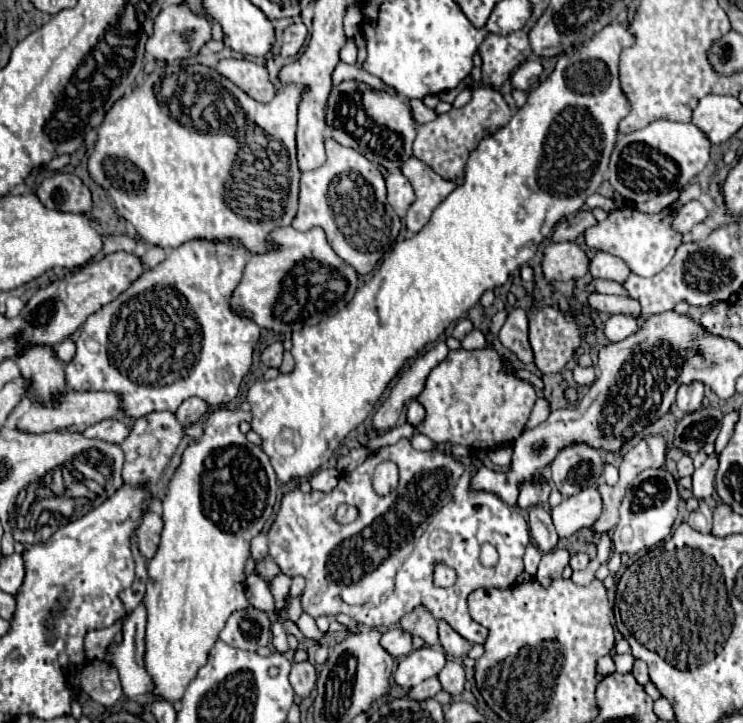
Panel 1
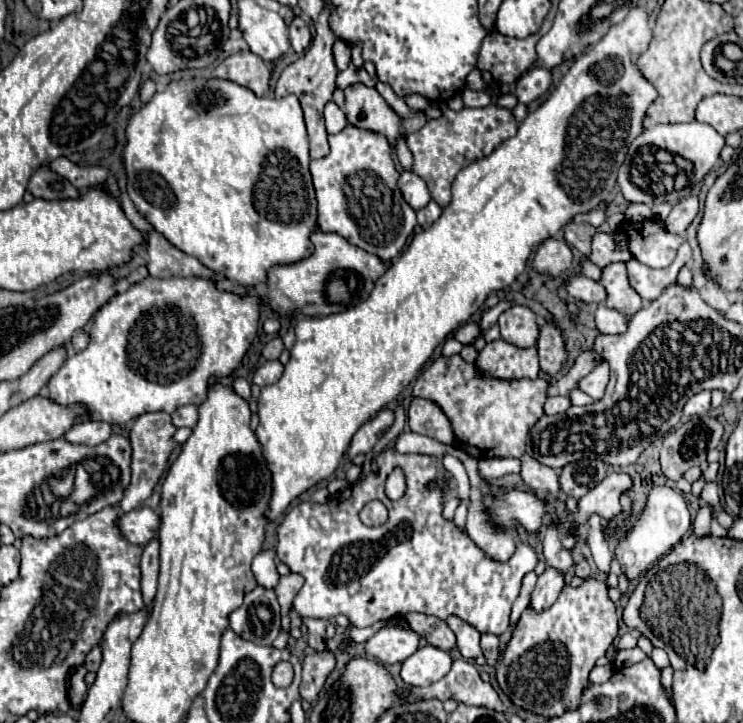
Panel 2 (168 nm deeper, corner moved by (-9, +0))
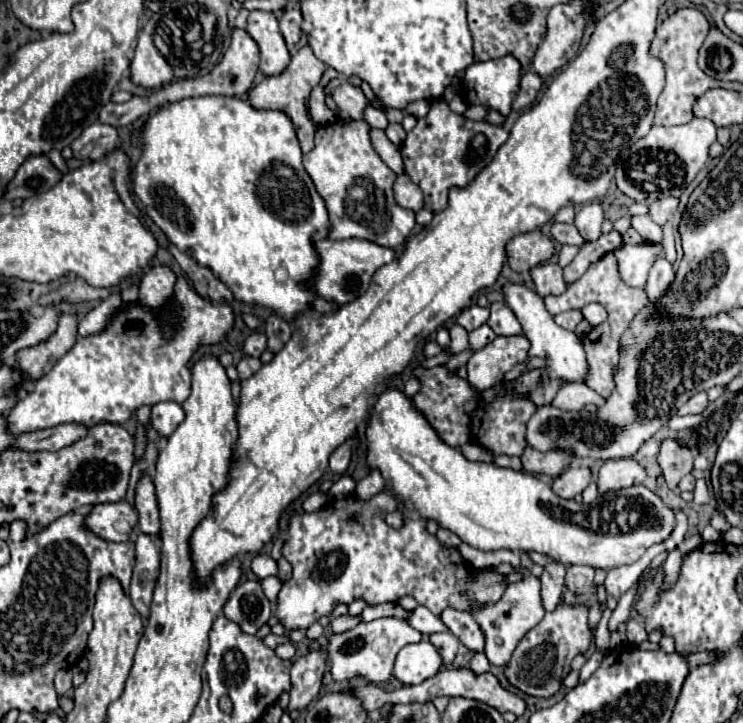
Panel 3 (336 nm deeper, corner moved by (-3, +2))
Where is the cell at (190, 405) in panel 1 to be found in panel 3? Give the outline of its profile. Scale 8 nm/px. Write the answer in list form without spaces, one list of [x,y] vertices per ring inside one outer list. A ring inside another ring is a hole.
[[[163,401],[151,407],[151,427],[161,437],[169,437],[181,421],[183,421],[183,409],[175,401]]]

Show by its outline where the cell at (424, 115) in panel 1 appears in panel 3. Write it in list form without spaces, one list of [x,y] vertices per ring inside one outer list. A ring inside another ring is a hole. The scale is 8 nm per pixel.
[[[391,123],[387,129],[385,129],[385,133],[387,133],[387,137],[389,137],[389,141],[391,143],[395,143],[395,145],[401,145],[403,141],[405,141],[405,129],[399,125],[399,123]]]

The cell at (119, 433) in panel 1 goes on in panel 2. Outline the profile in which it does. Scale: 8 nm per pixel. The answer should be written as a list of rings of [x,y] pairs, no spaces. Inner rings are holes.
[[[87,421],[87,423],[81,423],[81,425],[73,427],[71,431],[67,431],[65,439],[69,439],[71,443],[97,445],[97,443],[103,443],[105,439],[109,439],[111,435],[113,435],[113,427],[109,423]]]

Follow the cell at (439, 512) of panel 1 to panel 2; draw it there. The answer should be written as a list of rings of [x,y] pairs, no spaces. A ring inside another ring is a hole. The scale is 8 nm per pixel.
[[[383,449],[377,455],[375,463],[377,471],[369,471],[359,483],[349,485],[343,493],[333,495],[327,503],[297,503],[277,527],[275,551],[279,561],[285,563],[293,573],[305,577],[305,585],[293,601],[293,609],[301,617],[315,619],[331,619],[337,615],[345,615],[355,627],[369,627],[377,621],[405,617],[413,611],[435,615],[439,619],[457,615],[469,625],[473,625],[479,633],[493,633],[497,637],[503,635],[509,627],[511,605],[519,595],[521,579],[537,565],[535,549],[529,543],[521,541],[509,561],[497,561],[491,559],[481,547],[477,547],[473,539],[465,531],[461,531],[451,519],[445,519],[441,515],[443,495],[449,491],[451,477],[441,465],[439,457],[423,453],[401,455],[395,449]],[[395,465],[401,465],[405,471],[407,491],[399,501],[389,501],[383,493],[383,485]],[[373,499],[379,499],[389,511],[389,519],[381,527],[367,527],[359,521],[361,507]]]

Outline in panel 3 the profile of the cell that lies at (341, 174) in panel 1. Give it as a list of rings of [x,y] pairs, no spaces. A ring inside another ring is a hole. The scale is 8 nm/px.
[[[339,117],[335,123],[317,127],[315,147],[303,155],[303,165],[319,195],[325,199],[333,225],[331,239],[357,237],[391,249],[407,241],[415,227],[415,213],[395,203],[393,181],[397,175],[375,153],[365,121]]]

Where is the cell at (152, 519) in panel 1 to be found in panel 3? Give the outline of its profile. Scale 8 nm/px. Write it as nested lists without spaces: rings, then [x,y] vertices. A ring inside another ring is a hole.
[[[127,501],[117,503],[97,503],[87,513],[83,525],[105,541],[127,541],[129,533],[137,527],[135,507]]]

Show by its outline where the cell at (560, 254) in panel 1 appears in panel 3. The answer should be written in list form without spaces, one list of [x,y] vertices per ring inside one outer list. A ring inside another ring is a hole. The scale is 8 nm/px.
[[[539,229],[515,235],[507,247],[507,263],[517,273],[527,273],[531,267],[549,261],[555,253],[553,241],[545,237]]]

